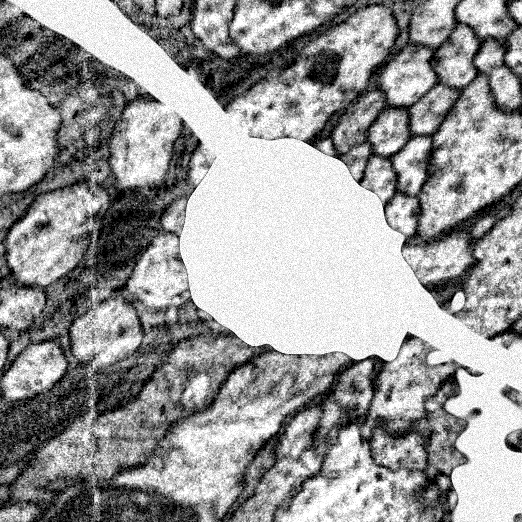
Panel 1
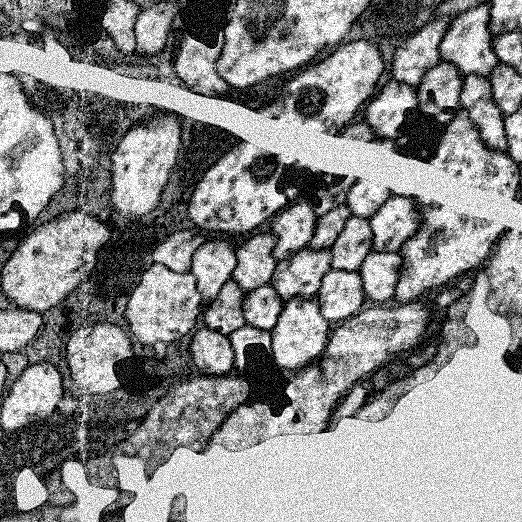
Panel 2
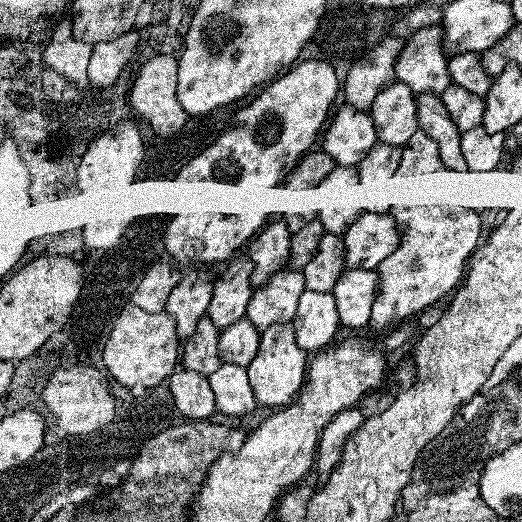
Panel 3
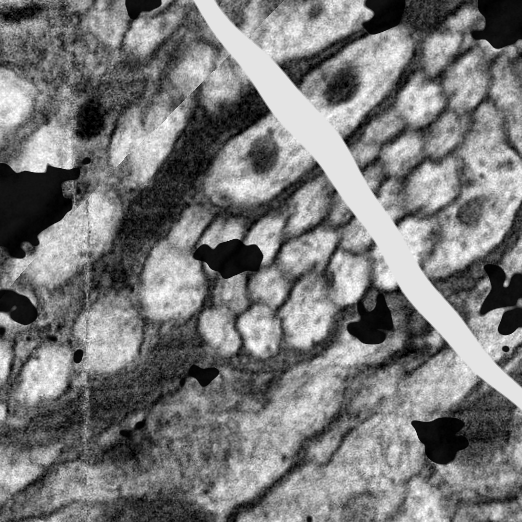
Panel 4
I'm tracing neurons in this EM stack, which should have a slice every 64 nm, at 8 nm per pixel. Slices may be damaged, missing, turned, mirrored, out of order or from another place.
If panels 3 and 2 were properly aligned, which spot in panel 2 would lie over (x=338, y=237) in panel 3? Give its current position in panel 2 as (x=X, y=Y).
(x=371, y=217)

